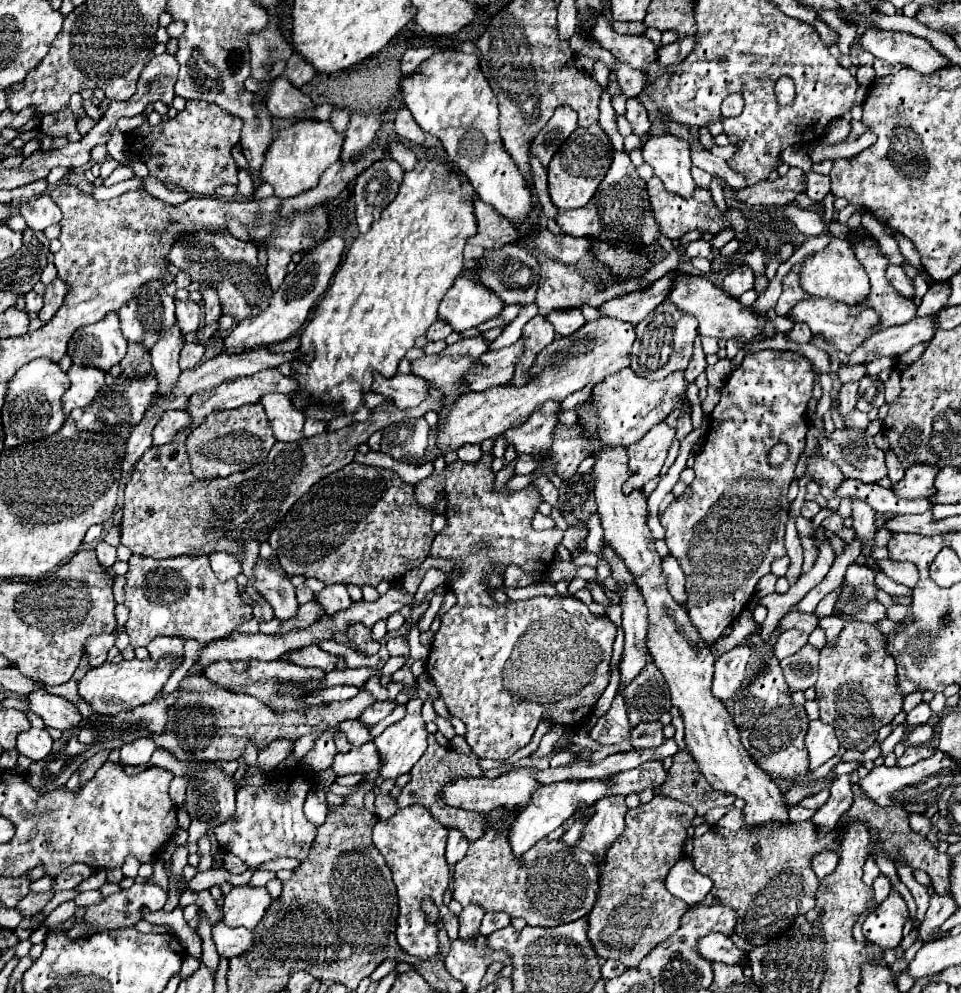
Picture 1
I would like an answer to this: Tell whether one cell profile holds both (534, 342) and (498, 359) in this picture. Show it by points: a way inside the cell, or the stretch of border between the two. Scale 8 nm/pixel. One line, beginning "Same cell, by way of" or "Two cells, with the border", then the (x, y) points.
Two cells, with the border (507, 384), (512, 378), (512, 373), (515, 371), (516, 361), (519, 361), (520, 355), (523, 355), (524, 340), (521, 338)

